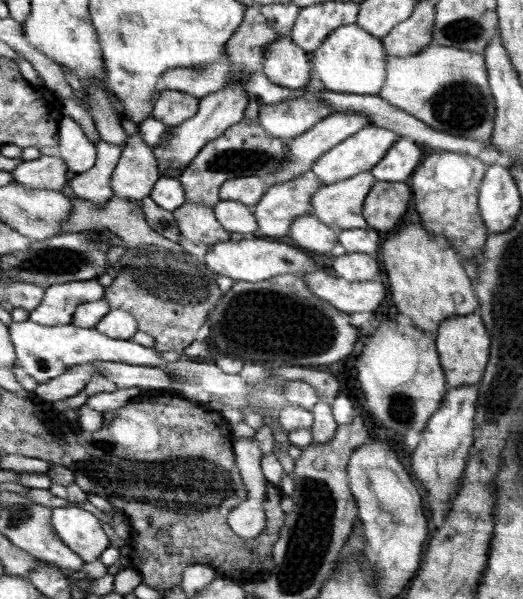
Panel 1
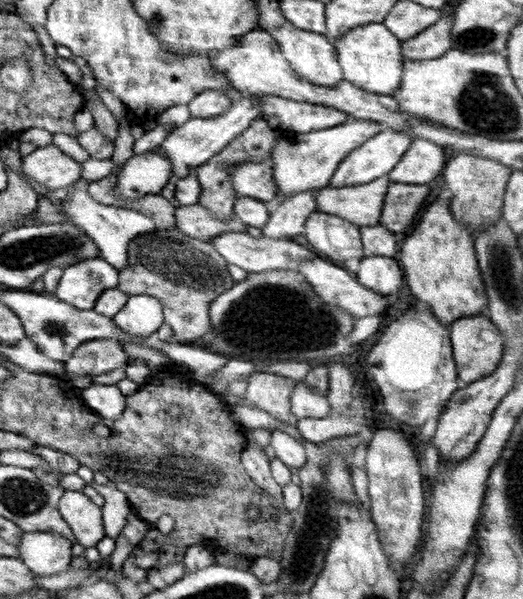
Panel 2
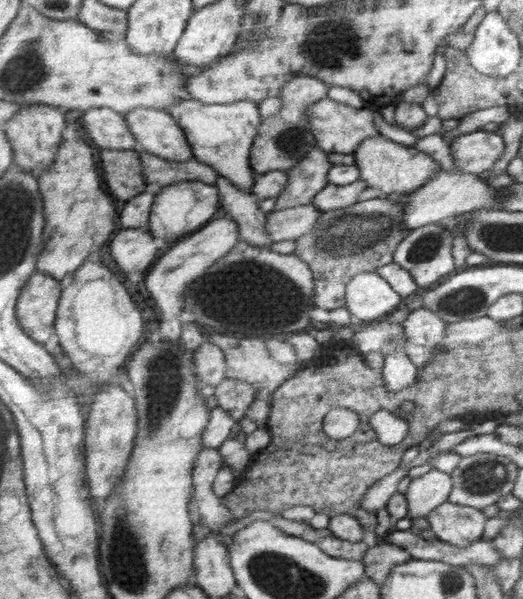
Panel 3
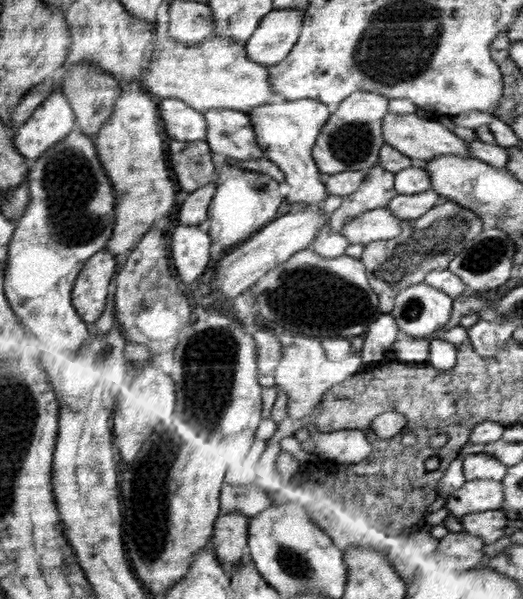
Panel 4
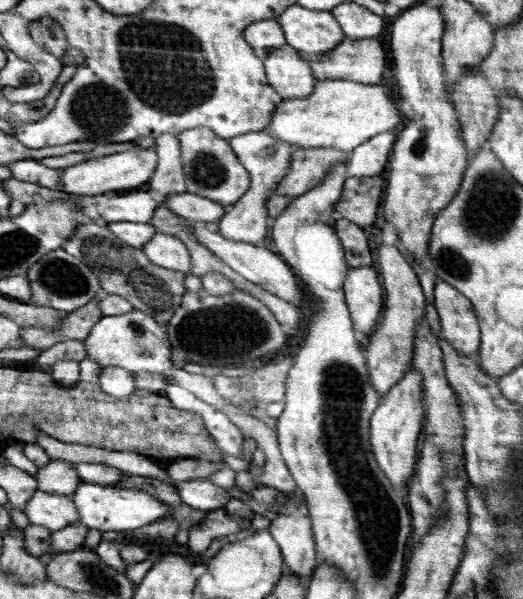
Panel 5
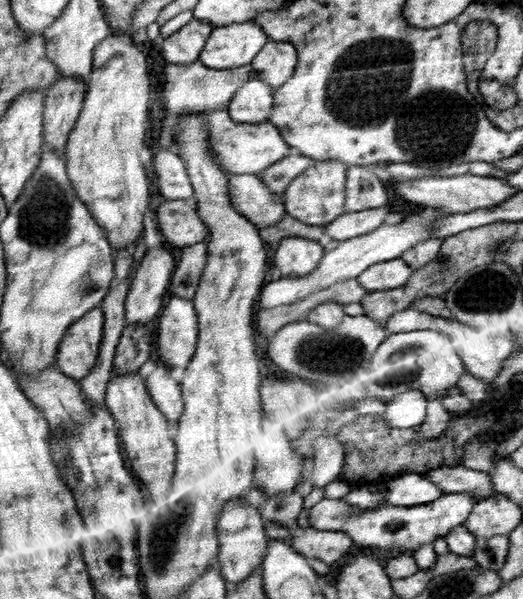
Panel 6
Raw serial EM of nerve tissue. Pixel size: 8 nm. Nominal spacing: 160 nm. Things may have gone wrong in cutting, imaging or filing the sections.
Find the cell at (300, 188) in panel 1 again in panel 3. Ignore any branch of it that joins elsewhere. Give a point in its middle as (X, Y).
(240, 206)

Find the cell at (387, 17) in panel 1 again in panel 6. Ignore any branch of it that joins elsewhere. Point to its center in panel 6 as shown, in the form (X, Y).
(185, 47)

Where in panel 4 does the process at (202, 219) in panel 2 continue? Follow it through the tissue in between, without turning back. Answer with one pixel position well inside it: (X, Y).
(405, 207)

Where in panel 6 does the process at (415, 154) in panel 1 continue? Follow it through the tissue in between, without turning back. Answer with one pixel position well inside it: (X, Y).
(171, 177)

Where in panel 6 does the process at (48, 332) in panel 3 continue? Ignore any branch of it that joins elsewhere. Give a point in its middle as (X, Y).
(76, 352)

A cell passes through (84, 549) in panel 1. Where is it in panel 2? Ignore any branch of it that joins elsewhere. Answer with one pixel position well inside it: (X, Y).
(83, 516)

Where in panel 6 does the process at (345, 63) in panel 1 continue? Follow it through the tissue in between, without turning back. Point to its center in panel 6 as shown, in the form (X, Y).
(231, 46)

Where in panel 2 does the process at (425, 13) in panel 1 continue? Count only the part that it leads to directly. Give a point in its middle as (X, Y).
(434, 42)

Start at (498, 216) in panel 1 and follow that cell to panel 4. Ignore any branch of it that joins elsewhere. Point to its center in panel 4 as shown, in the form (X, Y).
(53, 120)

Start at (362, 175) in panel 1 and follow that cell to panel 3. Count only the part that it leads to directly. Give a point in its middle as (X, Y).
(166, 173)

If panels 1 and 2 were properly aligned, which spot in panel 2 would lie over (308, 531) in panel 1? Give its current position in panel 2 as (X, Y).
(312, 529)

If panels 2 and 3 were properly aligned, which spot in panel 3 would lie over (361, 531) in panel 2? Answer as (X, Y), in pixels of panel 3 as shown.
(144, 501)

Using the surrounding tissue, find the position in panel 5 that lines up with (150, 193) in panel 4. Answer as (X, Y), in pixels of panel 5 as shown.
(404, 231)

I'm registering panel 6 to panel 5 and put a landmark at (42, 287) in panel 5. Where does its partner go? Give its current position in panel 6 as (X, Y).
(500, 303)

